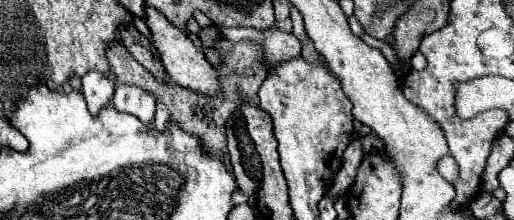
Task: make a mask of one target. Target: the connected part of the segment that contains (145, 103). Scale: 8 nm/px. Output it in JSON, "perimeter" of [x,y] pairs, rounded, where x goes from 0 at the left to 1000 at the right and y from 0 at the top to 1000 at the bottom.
{"perimeter":[[[228,386],[216,468],[224,477],[224,495],[259,514],[263,532],[274,532],[274,550],[282,559],[298,559],[302,541],[302,441],[278,395]]]}

